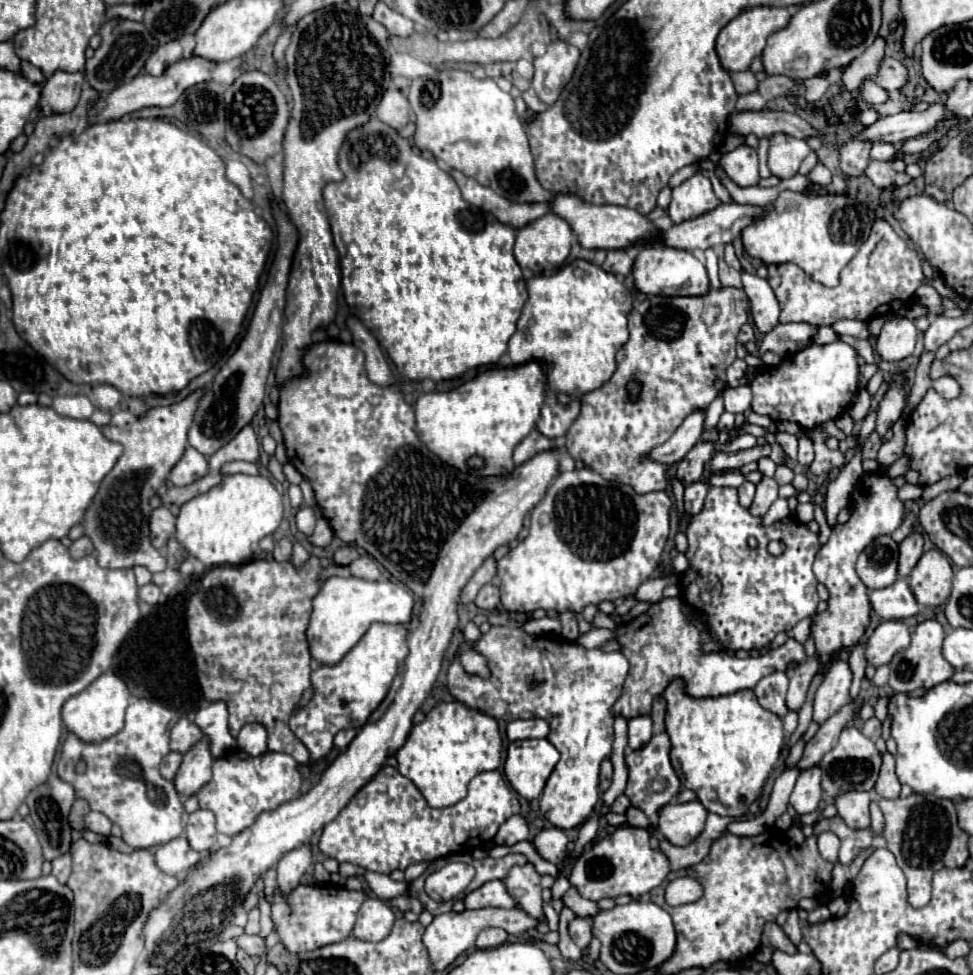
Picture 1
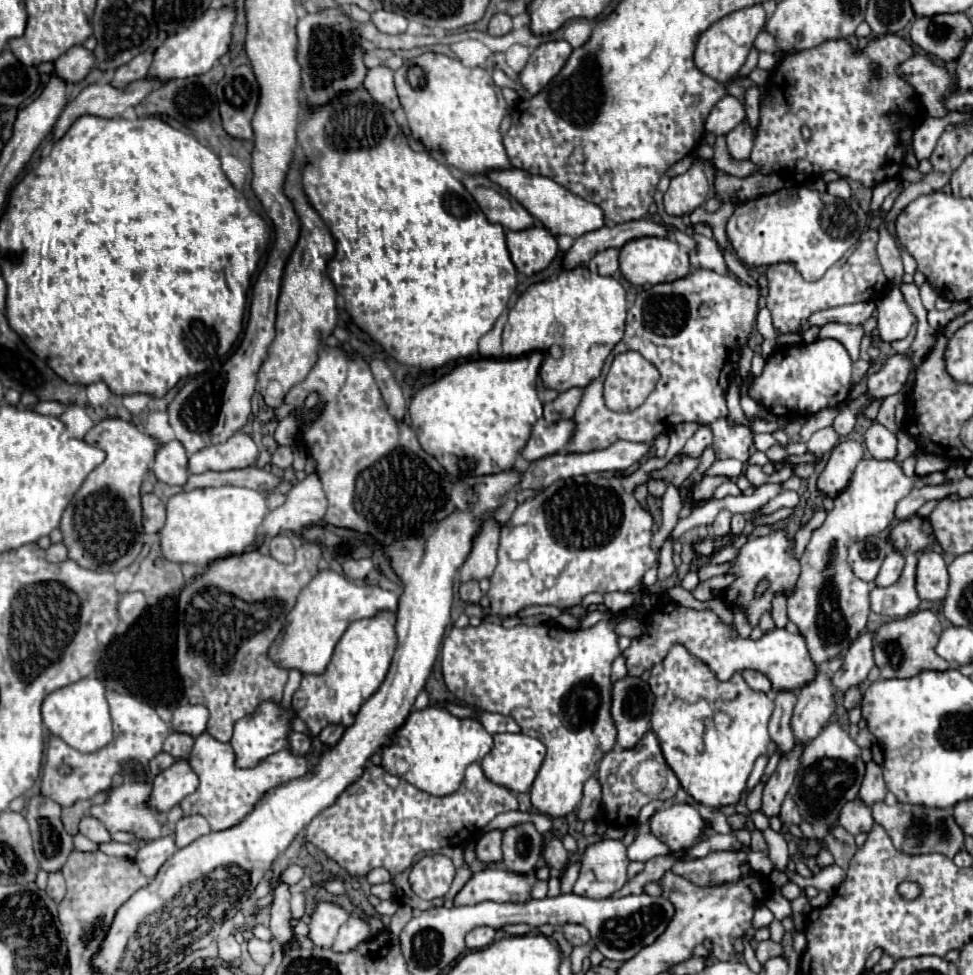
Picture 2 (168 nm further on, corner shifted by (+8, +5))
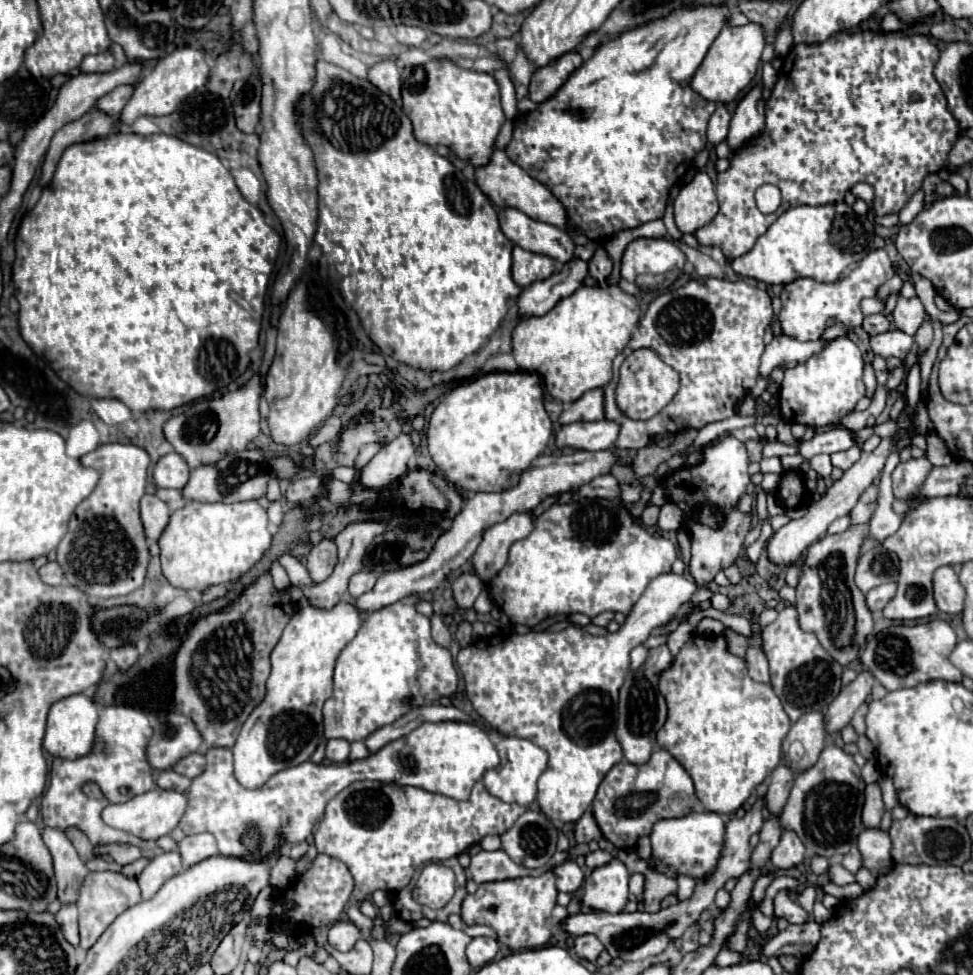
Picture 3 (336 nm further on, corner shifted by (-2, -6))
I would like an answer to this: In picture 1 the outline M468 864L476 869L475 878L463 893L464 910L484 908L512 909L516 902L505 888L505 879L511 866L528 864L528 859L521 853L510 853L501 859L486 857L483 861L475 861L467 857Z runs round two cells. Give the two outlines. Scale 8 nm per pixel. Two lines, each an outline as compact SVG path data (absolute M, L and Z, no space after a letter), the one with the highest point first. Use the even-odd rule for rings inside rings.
M510 853L501 857L501 859L492 859L486 857L483 861L475 861L471 857L467 857L468 864L473 865L476 869L475 878L469 883L469 886L463 893L463 896L479 889L484 883L493 880L503 880L510 871L511 866L528 864L528 859L521 853Z
M493 880L484 883L479 889L462 897L464 910L484 908L512 909L516 902L510 897L503 880Z

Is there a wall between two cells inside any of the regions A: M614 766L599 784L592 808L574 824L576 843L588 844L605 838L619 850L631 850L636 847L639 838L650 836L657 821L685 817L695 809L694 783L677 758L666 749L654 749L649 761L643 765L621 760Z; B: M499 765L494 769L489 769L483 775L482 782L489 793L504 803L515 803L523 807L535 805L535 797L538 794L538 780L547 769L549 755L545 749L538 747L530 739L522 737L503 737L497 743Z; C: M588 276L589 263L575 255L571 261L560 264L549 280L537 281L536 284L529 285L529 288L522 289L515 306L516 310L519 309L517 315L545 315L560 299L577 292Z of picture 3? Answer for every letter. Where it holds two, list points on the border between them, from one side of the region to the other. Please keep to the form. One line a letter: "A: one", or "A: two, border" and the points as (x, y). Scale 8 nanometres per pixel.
A: two, border (591, 809), (596, 823), (603, 837)
B: one
C: one

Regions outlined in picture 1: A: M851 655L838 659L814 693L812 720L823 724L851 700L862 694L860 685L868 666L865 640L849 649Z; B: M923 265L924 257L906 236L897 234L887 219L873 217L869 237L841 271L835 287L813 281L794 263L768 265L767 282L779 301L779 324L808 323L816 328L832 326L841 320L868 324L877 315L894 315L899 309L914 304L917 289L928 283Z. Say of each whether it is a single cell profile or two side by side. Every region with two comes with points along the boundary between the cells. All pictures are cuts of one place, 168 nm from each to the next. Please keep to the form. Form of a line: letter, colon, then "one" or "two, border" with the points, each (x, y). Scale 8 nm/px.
A: two, border (846, 658), (852, 672), (852, 680), (848, 690), (849, 696), (852, 699)
B: one

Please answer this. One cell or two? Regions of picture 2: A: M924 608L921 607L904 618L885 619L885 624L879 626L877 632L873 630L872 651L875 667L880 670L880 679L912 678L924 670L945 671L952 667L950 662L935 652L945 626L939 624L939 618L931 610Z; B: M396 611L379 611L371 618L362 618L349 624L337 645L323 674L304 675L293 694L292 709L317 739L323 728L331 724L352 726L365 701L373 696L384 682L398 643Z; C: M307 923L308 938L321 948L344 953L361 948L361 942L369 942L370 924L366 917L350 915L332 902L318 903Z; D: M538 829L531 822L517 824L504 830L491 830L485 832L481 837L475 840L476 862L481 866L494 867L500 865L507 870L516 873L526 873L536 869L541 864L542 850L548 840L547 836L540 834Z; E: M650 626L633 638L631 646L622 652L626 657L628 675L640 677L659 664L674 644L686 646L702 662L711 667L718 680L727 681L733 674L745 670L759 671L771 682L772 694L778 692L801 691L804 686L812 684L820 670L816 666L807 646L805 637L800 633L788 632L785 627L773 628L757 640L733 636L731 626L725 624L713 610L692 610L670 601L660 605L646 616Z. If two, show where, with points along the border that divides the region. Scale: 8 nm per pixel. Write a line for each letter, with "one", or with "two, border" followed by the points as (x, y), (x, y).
A: one
B: one
C: two, border (350, 915), (337, 930), (330, 948)
D: two, border (502, 830), (501, 852), (503, 859), (501, 865)
E: one

